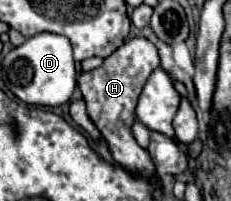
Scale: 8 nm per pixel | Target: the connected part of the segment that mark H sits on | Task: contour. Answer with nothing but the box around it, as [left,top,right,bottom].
[78,36,160,178]

